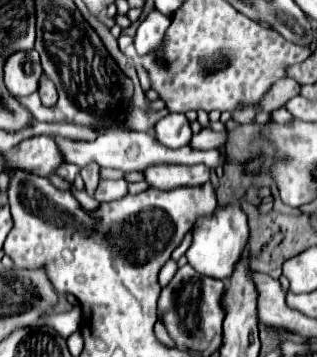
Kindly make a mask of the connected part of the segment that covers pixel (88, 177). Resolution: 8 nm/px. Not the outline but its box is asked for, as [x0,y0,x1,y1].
[80,163,100,197]

